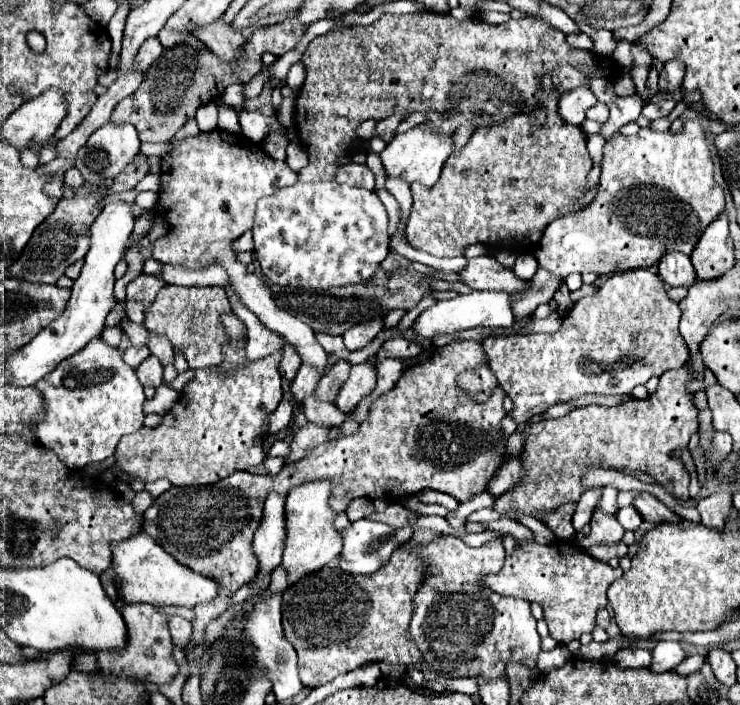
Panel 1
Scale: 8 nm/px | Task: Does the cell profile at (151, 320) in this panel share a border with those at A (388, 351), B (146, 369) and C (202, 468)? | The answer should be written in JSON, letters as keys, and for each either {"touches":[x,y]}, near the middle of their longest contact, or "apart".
{"A":"apart","B":"apart","C":{"touches":[223,345]}}

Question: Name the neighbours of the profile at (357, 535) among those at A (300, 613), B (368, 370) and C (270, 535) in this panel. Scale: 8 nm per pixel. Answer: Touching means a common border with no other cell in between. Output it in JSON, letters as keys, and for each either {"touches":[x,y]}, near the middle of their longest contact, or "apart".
{"A":{"touches":[376,570]},"B":"apart","C":"apart"}

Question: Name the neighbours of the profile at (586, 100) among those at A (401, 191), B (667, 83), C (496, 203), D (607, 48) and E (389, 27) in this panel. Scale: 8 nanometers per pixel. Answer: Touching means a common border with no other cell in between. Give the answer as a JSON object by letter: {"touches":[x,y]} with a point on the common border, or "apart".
{"A":"apart","B":"apart","C":{"touches":[562,118]},"D":"apart","E":{"touches":[572,90]}}

